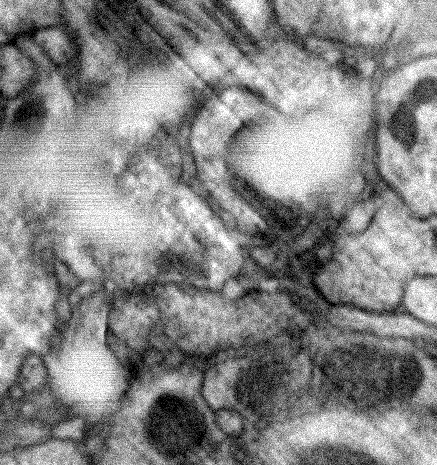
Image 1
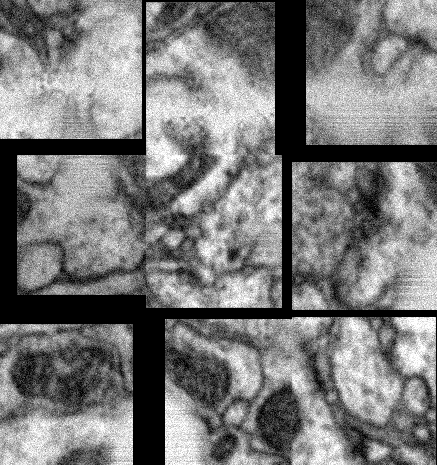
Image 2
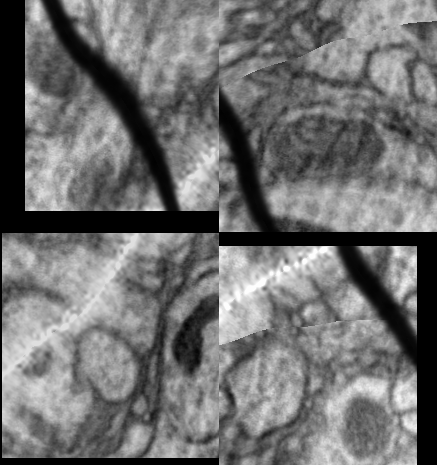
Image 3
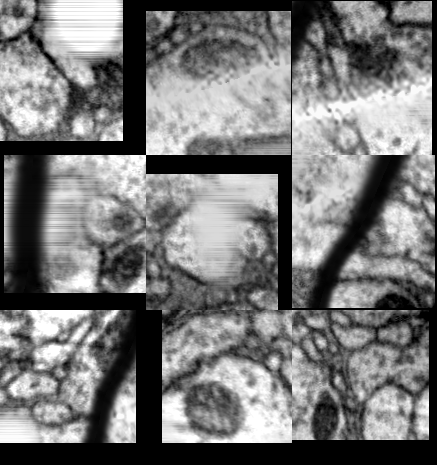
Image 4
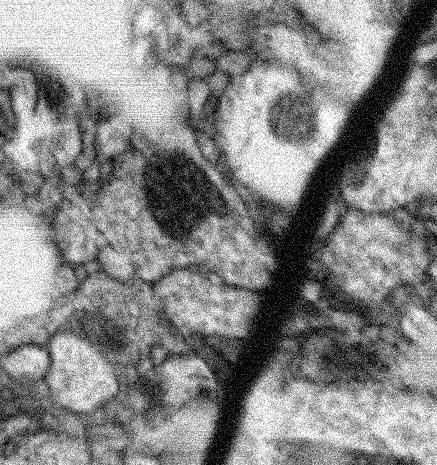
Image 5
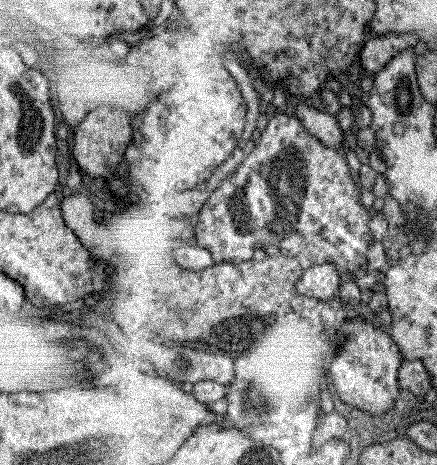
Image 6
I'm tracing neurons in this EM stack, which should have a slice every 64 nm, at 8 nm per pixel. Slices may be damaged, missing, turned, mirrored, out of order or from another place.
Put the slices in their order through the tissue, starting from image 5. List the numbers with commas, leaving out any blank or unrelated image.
5, 4, 6, 3, 1, 2

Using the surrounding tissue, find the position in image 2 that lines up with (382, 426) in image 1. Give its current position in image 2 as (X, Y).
(51, 423)

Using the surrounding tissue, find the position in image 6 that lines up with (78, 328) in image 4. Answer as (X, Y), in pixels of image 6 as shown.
(216, 173)

